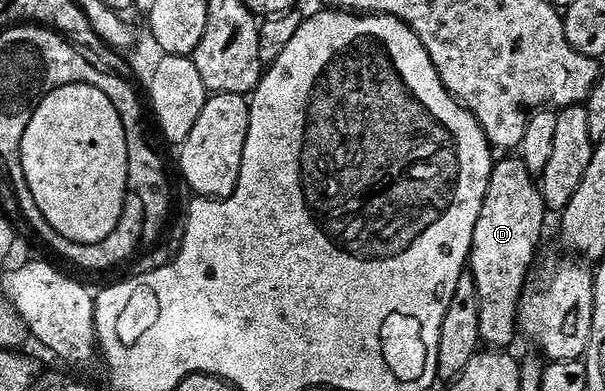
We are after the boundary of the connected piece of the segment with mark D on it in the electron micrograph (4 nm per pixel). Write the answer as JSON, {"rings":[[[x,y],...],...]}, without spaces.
{"rings":[[[519,158],[497,159],[486,186],[484,205],[478,210],[478,218],[474,222],[472,248],[466,265],[478,291],[480,339],[493,349],[507,349],[507,344],[518,336],[519,305],[534,264],[532,255],[540,240],[544,215],[544,200],[540,197],[533,173],[526,170]]]}

